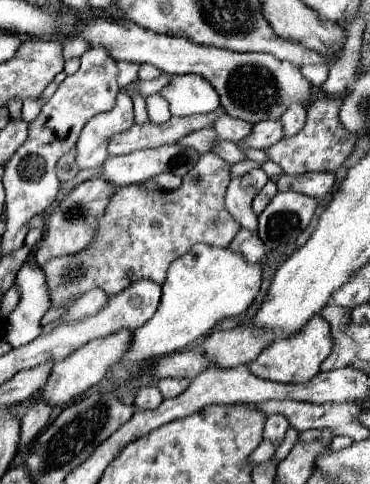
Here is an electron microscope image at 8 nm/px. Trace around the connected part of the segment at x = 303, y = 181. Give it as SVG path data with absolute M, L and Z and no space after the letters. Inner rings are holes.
M304 173L304 175L280 175L278 191L298 191L310 197L324 197L334 187L334 173Z

